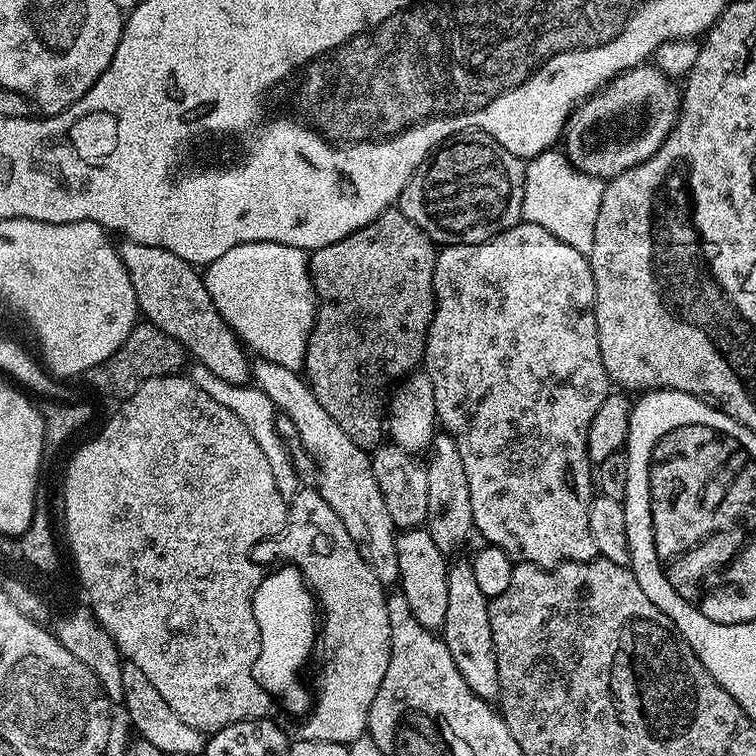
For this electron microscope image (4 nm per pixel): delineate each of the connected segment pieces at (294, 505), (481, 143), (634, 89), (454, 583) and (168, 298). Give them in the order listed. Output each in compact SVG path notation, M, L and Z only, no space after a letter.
M302 486L288 500L288 521L282 533L287 558L303 572L308 588L311 589L318 605L318 612L324 615L324 629L318 632L318 644L324 647L324 665L320 668L320 693L315 693L314 703L310 711L301 719L301 724L287 725L287 732L299 740L317 740L318 742L338 742L351 745L368 730L370 706L378 694L378 686L382 686L382 678L386 678L386 666L390 666L390 650L392 635L390 634L390 618L388 617L388 597L385 585L366 566L362 554L358 554L358 546L354 546L354 538L346 534L346 526L342 526L342 518L334 514L315 487Z
M469 130L456 133L454 138L444 141L439 150L433 151L427 160L423 160L416 172L406 182L402 190L398 207L414 226L418 226L437 245L447 246L457 243L467 232L480 228L488 220L488 232L495 234L521 223L523 208L523 182L525 161L510 154L494 139L484 132Z
M645 62L626 70L573 108L572 113L568 115L568 123L564 126L562 152L573 167L586 175L611 178L622 174L649 160L664 145L664 139L675 128L680 115L681 95L677 81L651 63Z
M453 559L449 563L446 591L446 622L442 629L446 650L450 650L450 658L454 658L458 674L466 678L466 686L470 686L470 690L474 690L478 698L489 702L499 701L498 658L494 650L494 638L490 634L489 597L482 594L478 581L474 579L471 563L467 559Z
M129 239L123 243L119 245L120 257L134 286L139 315L147 323L158 326L158 330L173 336L185 353L195 363L206 366L210 374L218 374L218 378L231 384L249 383L249 353L212 304L203 275L193 265L178 258L178 254L170 254L170 250Z

